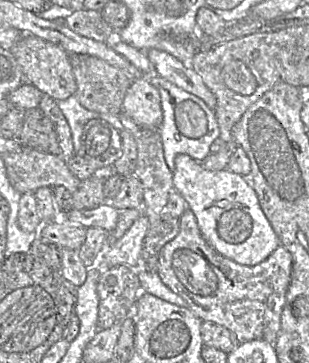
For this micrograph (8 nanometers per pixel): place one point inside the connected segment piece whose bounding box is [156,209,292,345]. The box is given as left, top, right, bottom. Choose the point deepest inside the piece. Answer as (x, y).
(247, 300)

